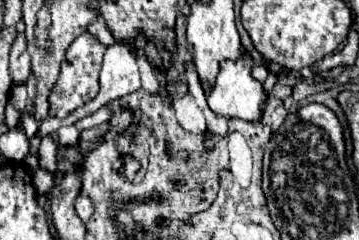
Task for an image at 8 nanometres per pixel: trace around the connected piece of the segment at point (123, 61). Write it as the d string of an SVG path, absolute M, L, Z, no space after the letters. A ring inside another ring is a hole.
M116 42L112 46L106 48L106 54L104 54L104 62L102 62L102 70L100 70L100 92L94 100L90 100L88 104L84 104L82 108L74 110L68 118L59 119L53 117L50 119L43 120L39 123L39 135L36 135L30 140L30 154L24 158L24 164L36 172L38 170L38 159L36 153L40 146L40 140L50 134L53 131L58 130L60 127L73 125L76 120L80 120L90 114L94 114L98 108L102 108L104 104L108 104L110 100L116 100L116 98L122 98L122 96L128 96L132 92L136 92L140 88L140 74L138 74L138 64L136 64L136 58L134 58L134 52L132 48L128 46L128 42Z

